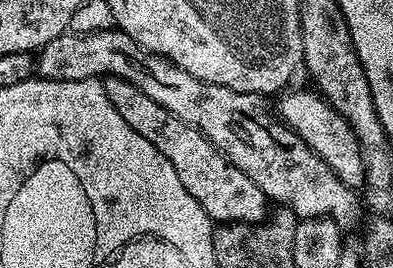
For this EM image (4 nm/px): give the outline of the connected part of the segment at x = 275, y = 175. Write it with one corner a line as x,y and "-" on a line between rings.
95,31
89,35
65,33
40,48
34,59
34,71
42,79
82,81
97,77
116,76
127,79
146,93
158,105
170,109
174,117
198,128
211,143
273,204
288,207
300,219
331,217
335,223
347,225
356,219
358,195
340,180
294,133
282,122
265,96
258,93
242,93
214,85
186,73
168,59
146,50
125,31

